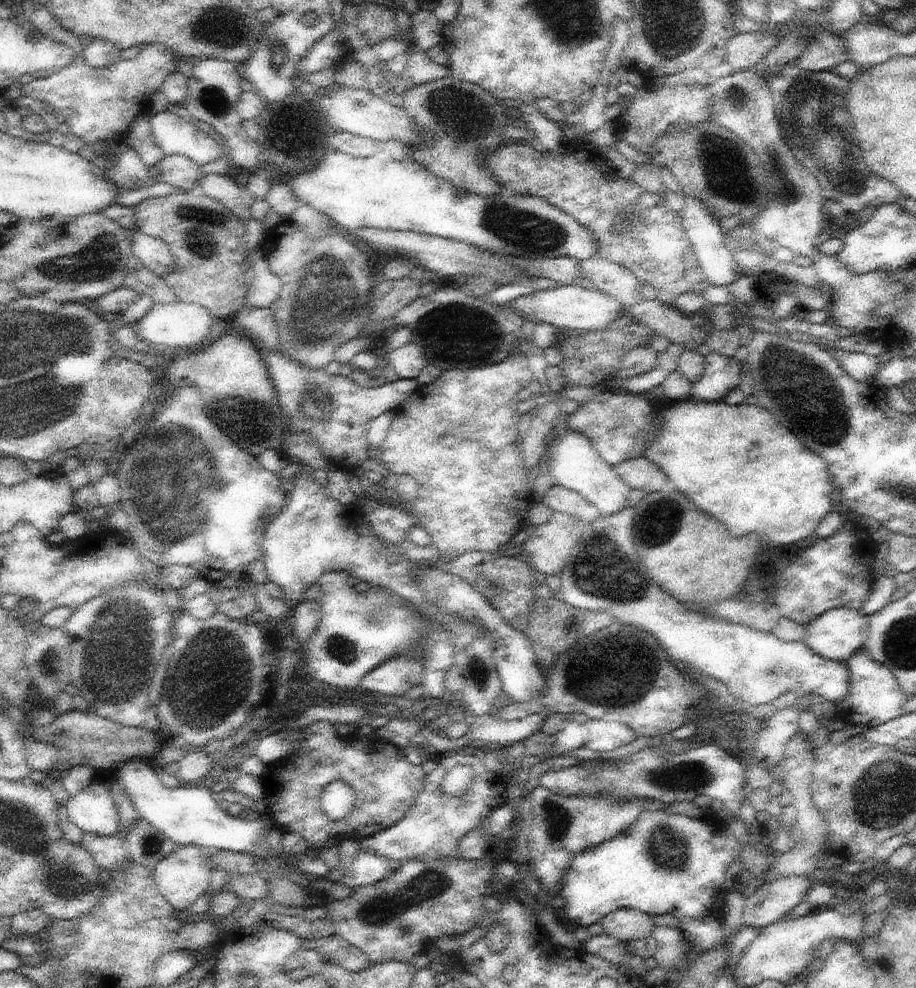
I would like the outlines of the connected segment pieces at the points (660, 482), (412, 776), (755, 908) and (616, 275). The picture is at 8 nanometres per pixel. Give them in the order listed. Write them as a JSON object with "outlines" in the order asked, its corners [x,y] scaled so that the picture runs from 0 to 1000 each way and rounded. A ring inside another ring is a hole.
{"outlines":[[[[701,462],[678,468],[671,473],[672,480],[689,494],[705,498],[725,494],[729,483],[713,468]]],[[[349,730],[340,733],[333,738],[330,736],[331,751],[329,758],[323,764],[301,770],[294,775],[295,779],[287,787],[294,828],[300,831],[301,836],[311,843],[329,844],[341,858],[350,859],[358,849],[373,847],[394,851],[397,847],[406,846],[408,843],[418,841],[432,834],[450,818],[454,807],[461,802],[467,783],[459,774],[450,774],[437,757],[415,746],[395,747],[388,741],[380,745],[369,745],[367,737],[360,730]],[[366,789],[379,791],[384,797],[388,814],[378,828],[364,831],[354,822],[352,805],[354,799]]],[[[862,886],[843,893],[830,892],[824,903],[816,907],[811,935],[833,940],[848,934],[882,909],[889,894],[885,886]]],[[[653,259],[638,262],[632,268],[634,280],[645,283],[648,290],[675,303],[679,309],[687,311],[718,302],[713,289],[699,285],[678,267]]]]}

